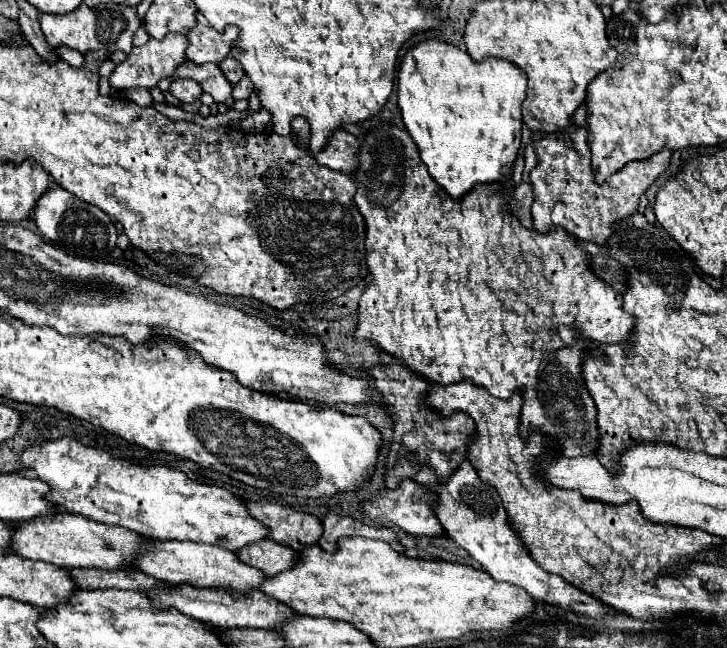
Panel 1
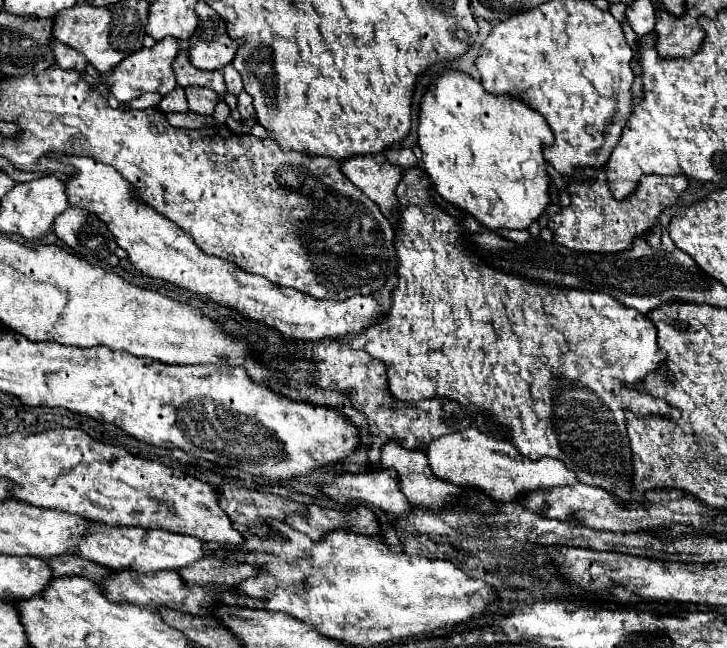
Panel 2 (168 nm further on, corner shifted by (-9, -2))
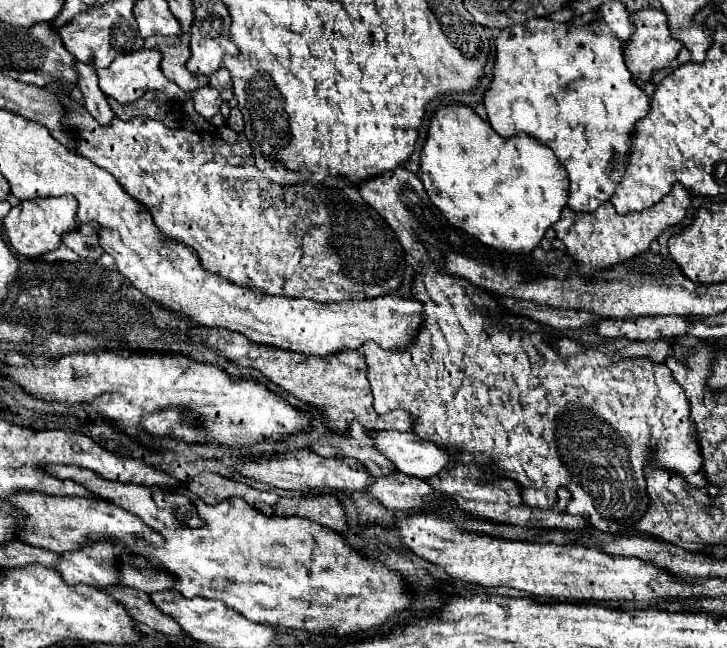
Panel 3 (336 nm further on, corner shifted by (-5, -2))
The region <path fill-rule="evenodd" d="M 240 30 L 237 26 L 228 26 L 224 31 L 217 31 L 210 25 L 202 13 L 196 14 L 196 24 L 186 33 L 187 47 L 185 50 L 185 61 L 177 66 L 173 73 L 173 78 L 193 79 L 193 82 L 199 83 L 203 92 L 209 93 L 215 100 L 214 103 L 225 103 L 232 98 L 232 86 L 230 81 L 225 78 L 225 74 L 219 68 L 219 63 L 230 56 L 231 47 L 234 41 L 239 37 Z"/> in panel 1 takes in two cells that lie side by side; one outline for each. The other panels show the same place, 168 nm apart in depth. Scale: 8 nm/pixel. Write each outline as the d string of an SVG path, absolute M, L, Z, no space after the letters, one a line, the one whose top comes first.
M198 12L195 26L186 33L188 43L185 57L197 65L219 64L230 56L231 47L239 34L237 26L228 26L222 32L217 31L205 16Z
M185 59L175 69L173 78L193 79L193 82L199 83L203 92L211 95L215 100L214 103L224 104L232 98L231 83L225 78L225 74L221 71L218 64L204 63L204 65L197 65Z

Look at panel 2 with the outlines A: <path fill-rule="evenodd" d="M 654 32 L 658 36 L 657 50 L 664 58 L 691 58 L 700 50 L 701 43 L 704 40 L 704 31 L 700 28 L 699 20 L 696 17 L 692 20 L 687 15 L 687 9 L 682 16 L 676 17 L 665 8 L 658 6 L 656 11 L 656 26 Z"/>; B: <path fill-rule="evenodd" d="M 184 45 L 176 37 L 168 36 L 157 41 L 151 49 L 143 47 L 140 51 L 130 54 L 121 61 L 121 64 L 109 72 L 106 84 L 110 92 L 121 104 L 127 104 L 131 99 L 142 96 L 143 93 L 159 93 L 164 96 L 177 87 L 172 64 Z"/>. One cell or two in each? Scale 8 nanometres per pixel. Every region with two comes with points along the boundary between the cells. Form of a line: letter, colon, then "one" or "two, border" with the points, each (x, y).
A: one
B: one

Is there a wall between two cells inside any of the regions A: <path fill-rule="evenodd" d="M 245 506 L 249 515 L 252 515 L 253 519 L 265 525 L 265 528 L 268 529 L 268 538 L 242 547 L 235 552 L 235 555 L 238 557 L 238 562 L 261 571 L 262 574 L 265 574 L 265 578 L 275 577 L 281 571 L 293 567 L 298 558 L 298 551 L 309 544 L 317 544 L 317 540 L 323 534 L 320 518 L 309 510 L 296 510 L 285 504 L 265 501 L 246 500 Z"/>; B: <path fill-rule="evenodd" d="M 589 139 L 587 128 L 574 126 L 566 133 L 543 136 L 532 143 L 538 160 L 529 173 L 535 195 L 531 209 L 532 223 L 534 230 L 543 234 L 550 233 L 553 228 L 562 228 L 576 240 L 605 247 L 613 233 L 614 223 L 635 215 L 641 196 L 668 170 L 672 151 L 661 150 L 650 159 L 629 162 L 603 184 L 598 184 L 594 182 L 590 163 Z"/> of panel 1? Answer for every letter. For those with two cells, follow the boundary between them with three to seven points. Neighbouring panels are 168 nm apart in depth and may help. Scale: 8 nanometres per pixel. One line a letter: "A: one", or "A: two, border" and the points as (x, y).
A: two, border (267, 538), (274, 542), (285, 544), (297, 552)
B: one

